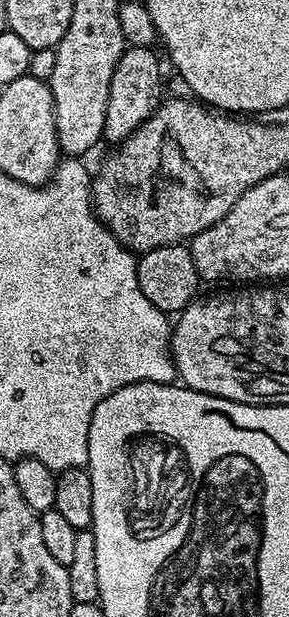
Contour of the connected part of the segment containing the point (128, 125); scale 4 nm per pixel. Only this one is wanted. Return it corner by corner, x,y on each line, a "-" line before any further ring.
126,47
111,74
111,90
107,94
106,141
120,142
128,138
136,128
150,120
162,103
161,64
152,47

